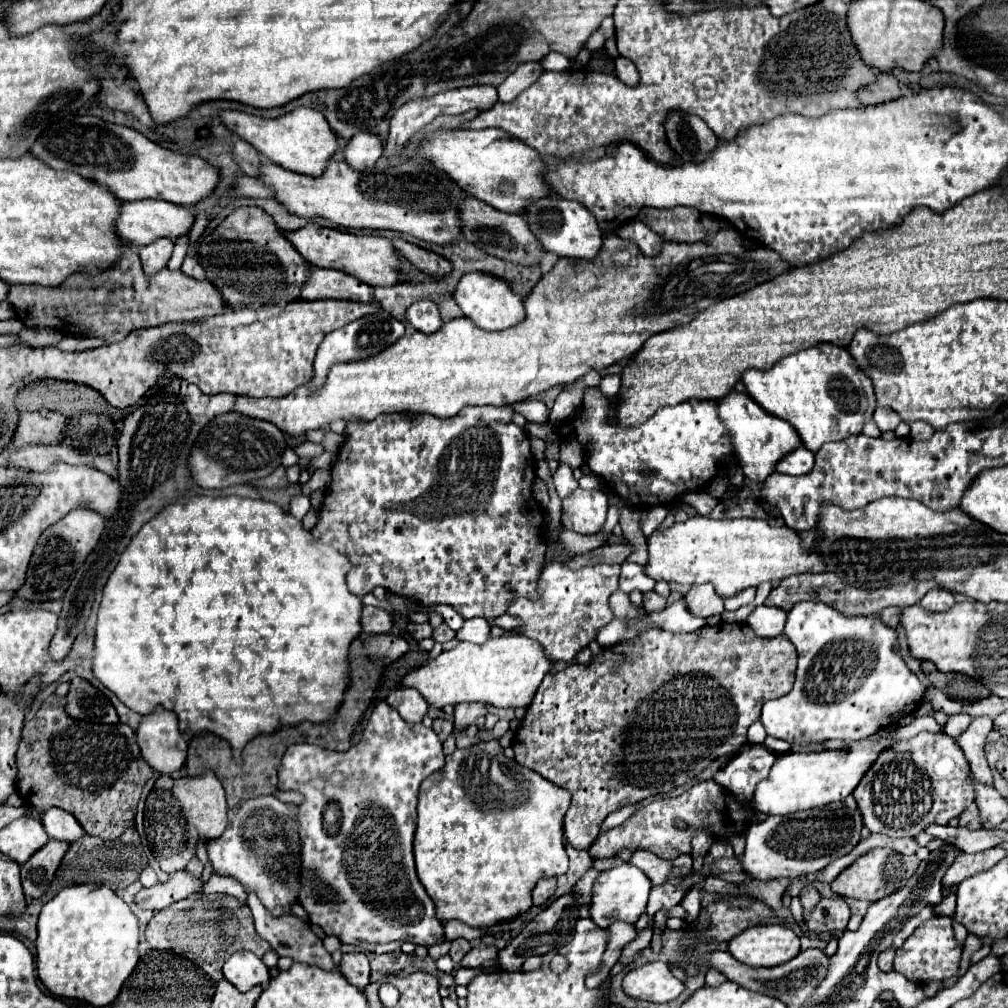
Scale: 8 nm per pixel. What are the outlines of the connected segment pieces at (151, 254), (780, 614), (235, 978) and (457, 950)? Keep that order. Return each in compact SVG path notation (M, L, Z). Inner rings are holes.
M158 238L158 242L142 246L140 248L140 260L142 260L144 272L156 274L158 270L162 270L172 256L172 248L174 248L174 242L170 238Z
M756 606L750 616L746 618L746 624L756 632L756 636L780 636L784 630L786 612L780 608L768 608L768 606Z
M242 950L242 952L234 952L224 968L224 978L234 984L240 992L246 992L250 988L254 988L256 984L268 984L270 982L270 974L268 968L264 966L264 962L250 950Z
M456 938L456 940L452 940L452 948L450 948L448 954L458 964L468 952L470 952L470 942L464 940L464 938Z

